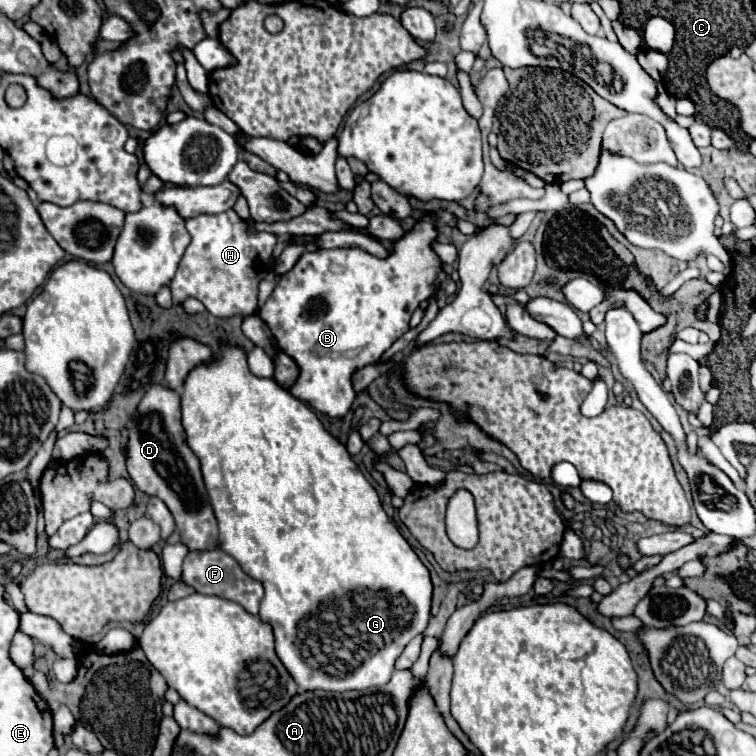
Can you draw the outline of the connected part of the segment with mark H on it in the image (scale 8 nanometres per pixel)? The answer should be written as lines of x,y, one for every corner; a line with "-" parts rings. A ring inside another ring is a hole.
233,209
223,213
201,213
185,221
191,243
179,263
177,275
169,289
173,303
183,303
187,297
199,299
205,309
219,319
235,315
253,315
257,311
257,287
261,273
267,273
267,259
273,255
277,235
267,231
251,231
249,223
241,221

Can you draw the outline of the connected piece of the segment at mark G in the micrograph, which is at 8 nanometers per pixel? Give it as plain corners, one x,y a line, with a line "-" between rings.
223,347
221,357
215,357
211,363
195,367
189,373
183,385
181,411
183,411
183,427
187,433
187,443
201,461
205,487
219,523
219,547
227,555
237,559
237,563
249,577
257,579
263,585
265,595
261,601
259,617
261,621
273,627
277,657
281,659
285,669
293,675
299,689
301,691
315,691
315,689
355,691
355,689
385,685
391,679
395,661
405,649
405,643
409,643
409,639
413,639
415,635
421,635
429,623
433,585
431,585
427,567
421,563
417,553
411,549
411,545
403,539
399,529
387,517
387,513
381,507
377,491
359,471
359,467
351,461
351,455
347,453
347,449
331,433
323,429
321,421
303,401
293,397
289,391
281,389
273,379
255,377
247,367
245,351
239,347

